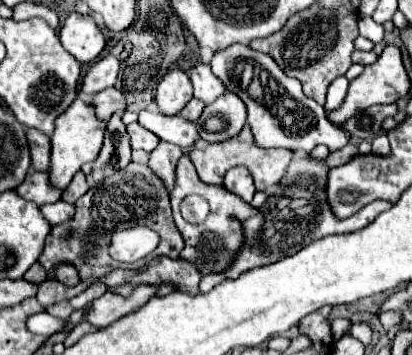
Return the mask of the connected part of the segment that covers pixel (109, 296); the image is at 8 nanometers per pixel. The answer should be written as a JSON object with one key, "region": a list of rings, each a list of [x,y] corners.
{"region":[[[148,285],[136,287],[130,297],[122,297],[118,293],[106,291],[102,297],[94,299],[92,305],[86,309],[86,321],[92,323],[96,329],[104,329],[114,321],[118,321],[120,317],[146,305],[146,301],[154,295],[154,291],[156,287],[148,287]]]}

